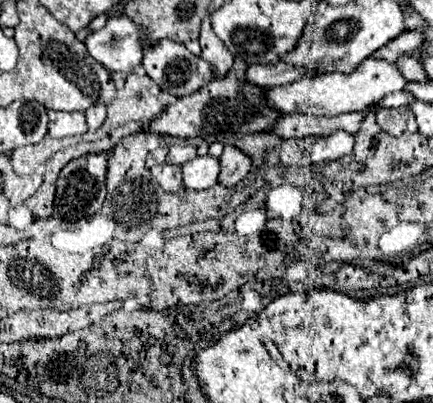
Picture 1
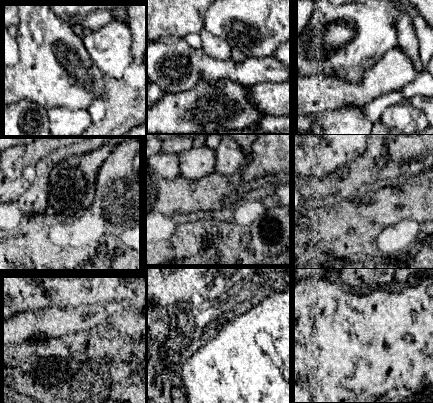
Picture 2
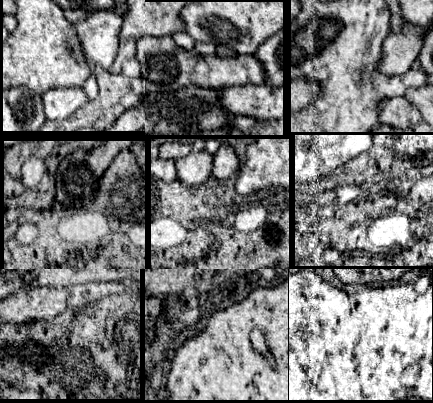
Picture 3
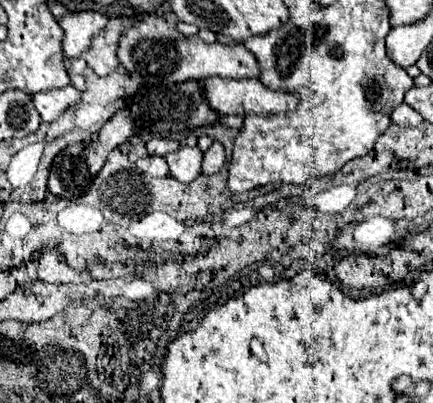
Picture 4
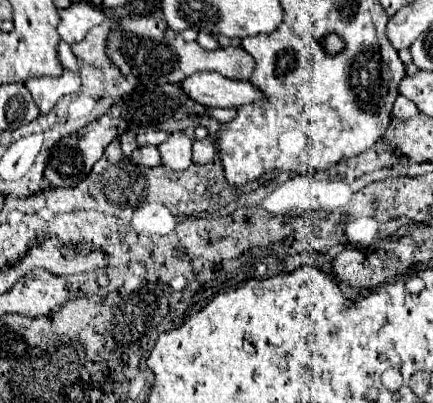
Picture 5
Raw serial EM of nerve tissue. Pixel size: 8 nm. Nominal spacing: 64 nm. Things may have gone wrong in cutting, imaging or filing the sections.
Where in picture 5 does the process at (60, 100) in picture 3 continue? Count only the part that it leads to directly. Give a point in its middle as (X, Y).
(47, 92)

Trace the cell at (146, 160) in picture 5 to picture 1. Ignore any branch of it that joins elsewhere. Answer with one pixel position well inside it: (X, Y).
(170, 178)

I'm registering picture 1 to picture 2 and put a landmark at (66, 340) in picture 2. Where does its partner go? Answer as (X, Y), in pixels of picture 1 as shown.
(65, 333)

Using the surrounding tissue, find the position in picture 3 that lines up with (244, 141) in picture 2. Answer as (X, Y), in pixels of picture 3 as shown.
(248, 150)

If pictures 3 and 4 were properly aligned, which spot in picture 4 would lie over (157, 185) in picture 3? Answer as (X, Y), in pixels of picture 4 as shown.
(153, 186)

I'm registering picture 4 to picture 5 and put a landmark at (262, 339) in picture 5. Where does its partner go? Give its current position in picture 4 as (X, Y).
(264, 340)

